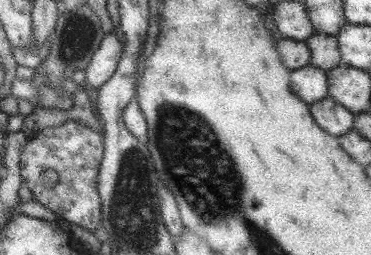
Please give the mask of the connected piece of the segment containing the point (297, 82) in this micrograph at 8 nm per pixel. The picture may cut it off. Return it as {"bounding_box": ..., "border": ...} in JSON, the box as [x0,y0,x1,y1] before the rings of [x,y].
{"bounding_box":[289,65,327,105],"border":[[[312,65],[293,69],[290,72],[289,86],[300,101],[310,105],[327,97],[327,70]]]}

